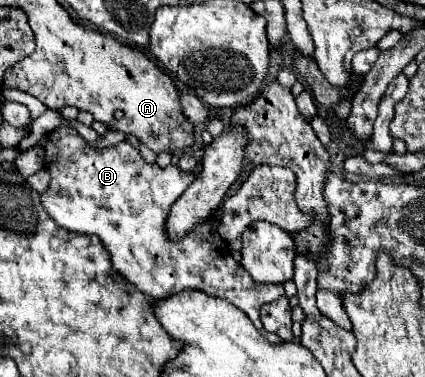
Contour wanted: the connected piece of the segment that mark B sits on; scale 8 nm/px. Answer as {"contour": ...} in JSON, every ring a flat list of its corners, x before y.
{"contour":[[68,126,56,128,48,136,44,136,40,144,46,150,46,168,52,176,48,192,42,194,42,204,46,212,56,220,56,224,60,224,66,230,74,230,80,234,96,234,104,244,104,248,108,250,110,264,116,274,126,278,132,286,136,286,140,292,144,292,154,300,166,298,172,292,180,292,184,288,198,288,210,296,224,298,230,304,238,306,254,322,258,332,264,330,258,316,260,306,278,300,284,294,284,286,256,284,252,276,248,276,248,272,244,272,244,268,234,262,234,258,226,250,228,244,218,234,220,216,224,214,222,208,216,210,216,216,212,216,212,220,204,220,204,224,198,224,192,232,188,232,184,240,170,240,170,236,166,234,170,208,192,184,192,180,196,178,194,174,184,172,174,164,160,168,158,164,144,162,138,148,134,148,128,140,116,144,116,148,104,148,104,152,100,152,98,148,84,142,84,138,74,128]]}

